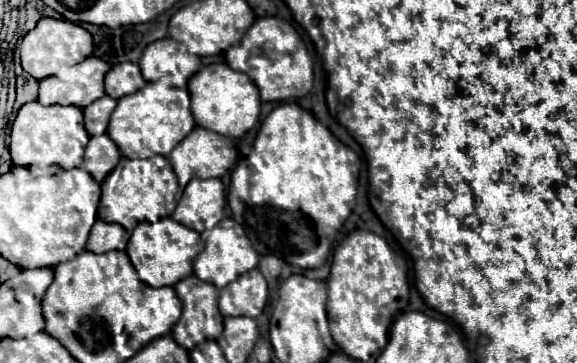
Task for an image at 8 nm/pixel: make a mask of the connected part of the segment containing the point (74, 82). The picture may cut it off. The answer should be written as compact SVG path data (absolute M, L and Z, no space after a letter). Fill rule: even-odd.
M92 55L86 61L60 71L58 75L42 79L38 101L42 105L58 103L84 109L104 95L104 77L108 71L110 65Z

